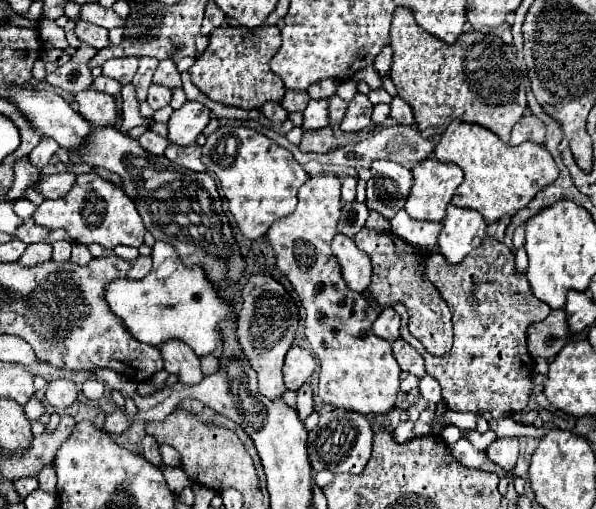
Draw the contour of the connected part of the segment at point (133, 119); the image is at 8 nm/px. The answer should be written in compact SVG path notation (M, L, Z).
M131 83L123 87L121 99L123 99L123 123L121 123L121 131L123 133L127 133L129 129L133 129L137 125L151 127L155 123L153 119L141 117L141 113L139 113L139 101L137 101L137 95L135 95L135 87Z

